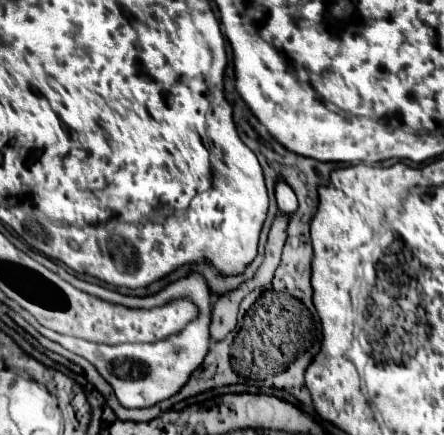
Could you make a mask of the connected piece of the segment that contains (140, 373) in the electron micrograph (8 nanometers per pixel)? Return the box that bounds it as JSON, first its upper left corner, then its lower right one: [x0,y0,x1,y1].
[16,239,212,409]

